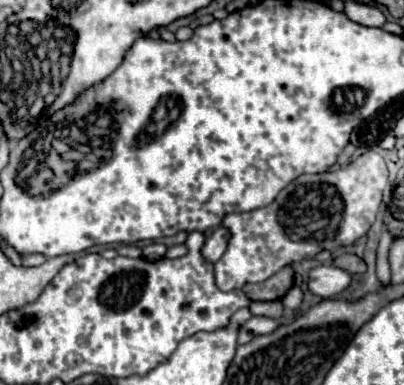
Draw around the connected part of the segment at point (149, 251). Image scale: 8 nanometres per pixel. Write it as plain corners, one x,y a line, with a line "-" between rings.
148,244
148,246
142,248
142,256
144,256
146,260
150,260
150,262
162,260
164,254
166,254
166,246
164,246
164,244

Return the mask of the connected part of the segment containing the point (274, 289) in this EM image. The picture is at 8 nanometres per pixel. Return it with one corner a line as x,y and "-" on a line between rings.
284,266
268,280
246,284
242,290
250,300
280,300
292,286
292,280
294,280
294,270
290,266

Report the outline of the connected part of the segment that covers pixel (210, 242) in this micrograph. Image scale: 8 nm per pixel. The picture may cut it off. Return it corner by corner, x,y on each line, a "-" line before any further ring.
218,226
214,228
212,236
206,240
206,244
202,246
202,256
206,262
214,264
226,250
226,242
228,240
228,230
224,230
224,226

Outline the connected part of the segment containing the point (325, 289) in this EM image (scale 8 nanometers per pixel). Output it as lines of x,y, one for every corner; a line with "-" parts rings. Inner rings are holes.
316,266
310,270
306,284
312,294
320,298
332,298
350,284
350,276
346,270
336,266

